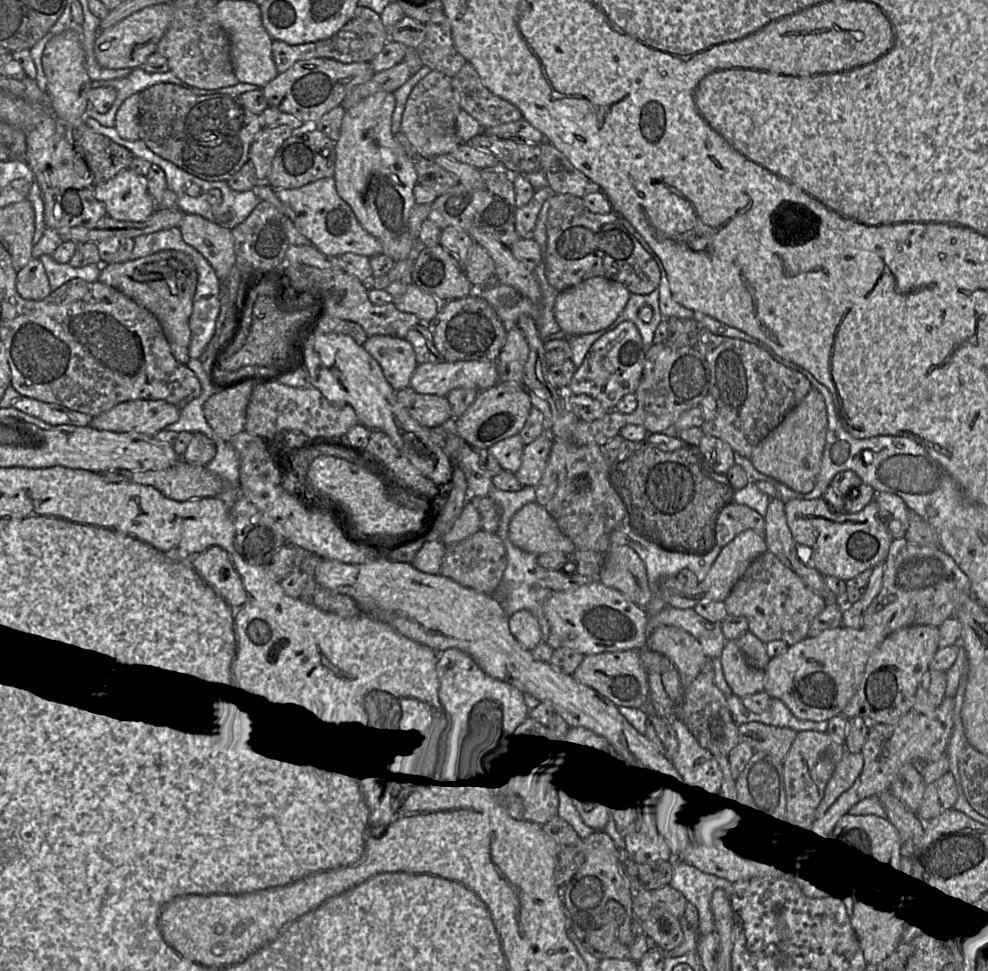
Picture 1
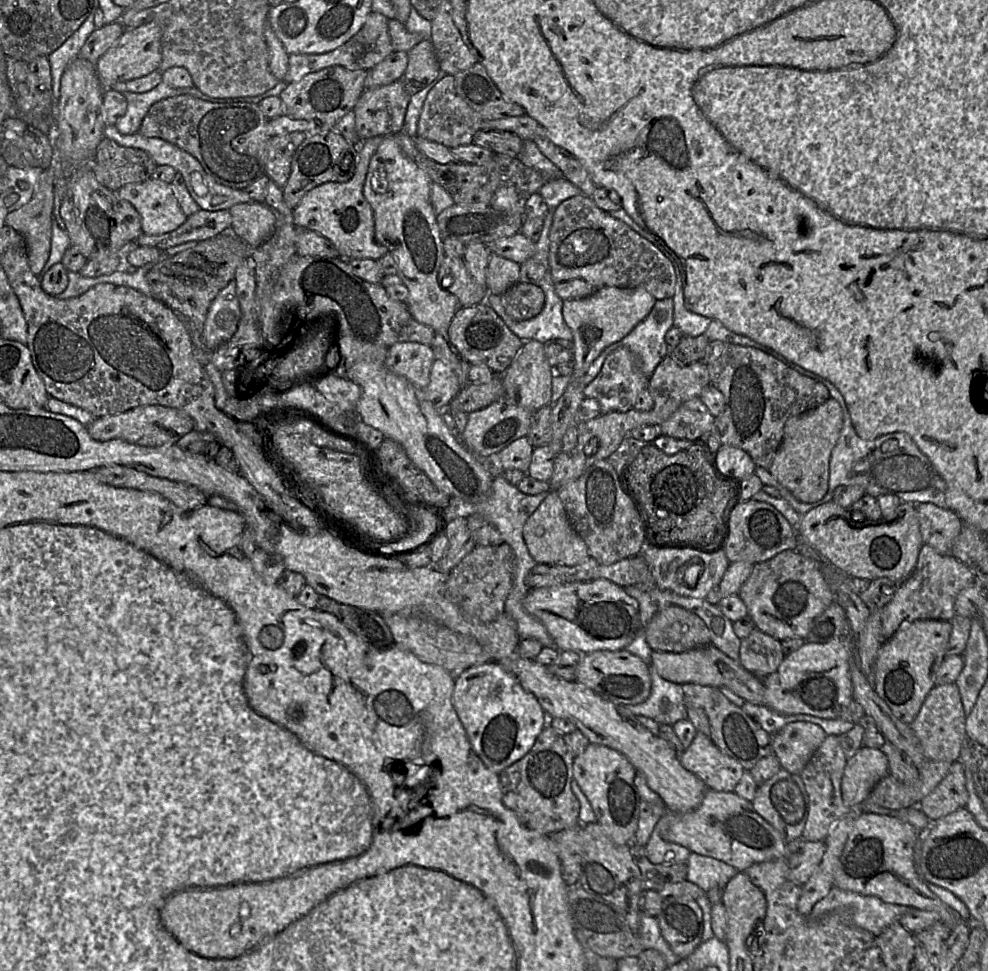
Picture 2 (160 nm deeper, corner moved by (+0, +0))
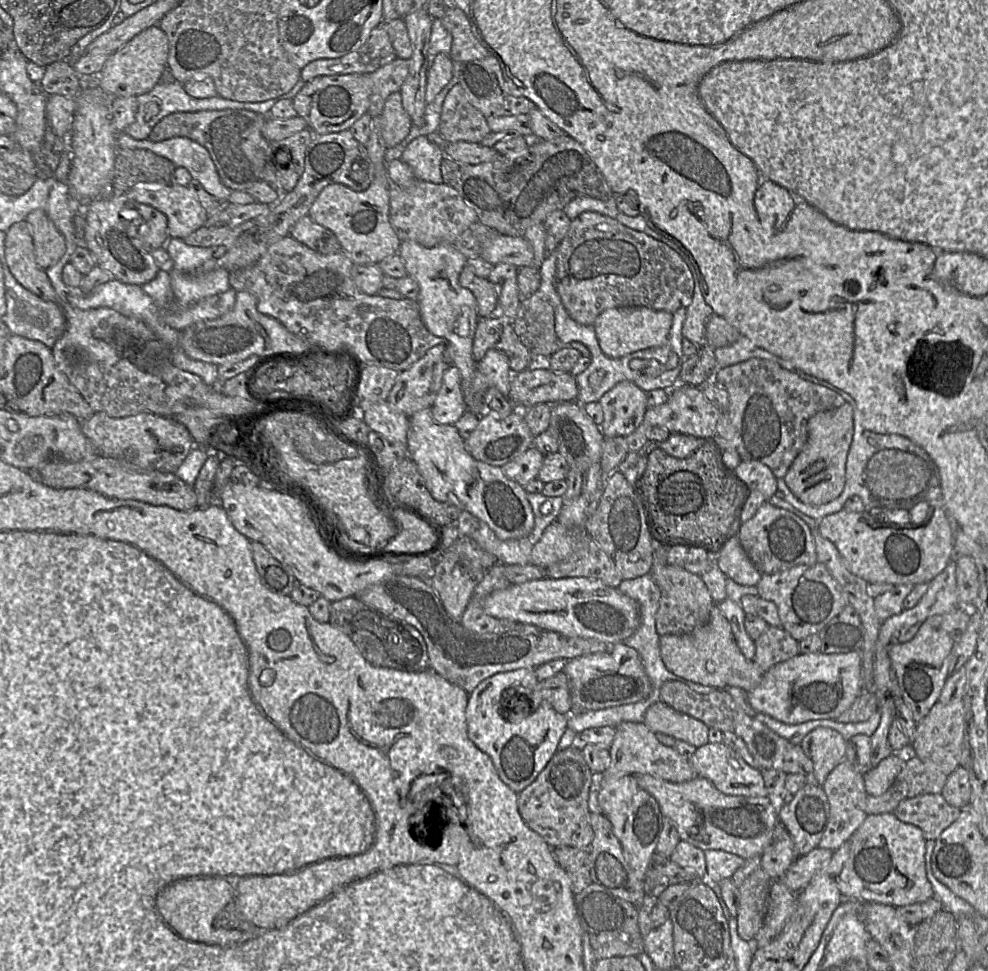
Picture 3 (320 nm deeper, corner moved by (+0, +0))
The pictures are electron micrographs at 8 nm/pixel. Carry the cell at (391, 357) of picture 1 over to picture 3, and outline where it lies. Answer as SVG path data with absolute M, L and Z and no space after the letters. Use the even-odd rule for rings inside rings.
M436 345L408 369L398 372L396 382L386 400L392 410L410 417L417 411L432 407L442 385L443 373L448 367L443 358L444 350L444 345Z

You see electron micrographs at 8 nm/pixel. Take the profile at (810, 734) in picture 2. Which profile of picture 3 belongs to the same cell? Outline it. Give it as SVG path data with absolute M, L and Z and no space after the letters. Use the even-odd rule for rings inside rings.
M817 727L801 741L800 747L812 760L814 781L822 785L827 775L846 759L847 741L837 731Z

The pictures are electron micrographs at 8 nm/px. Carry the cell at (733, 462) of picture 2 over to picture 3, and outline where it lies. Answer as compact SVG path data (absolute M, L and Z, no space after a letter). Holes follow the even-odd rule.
M742 460L734 473L751 491L761 493L766 501L778 491L777 478L771 469L761 462Z

